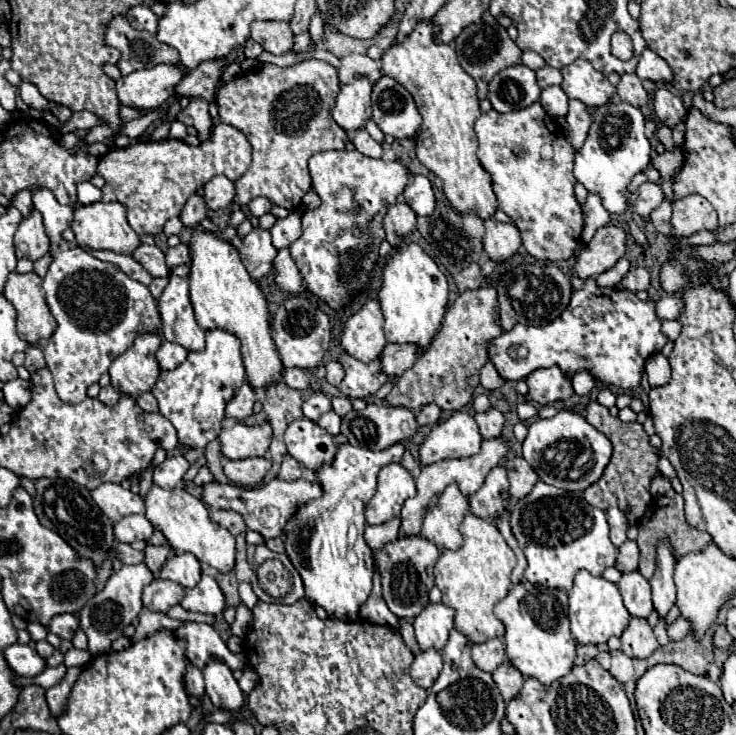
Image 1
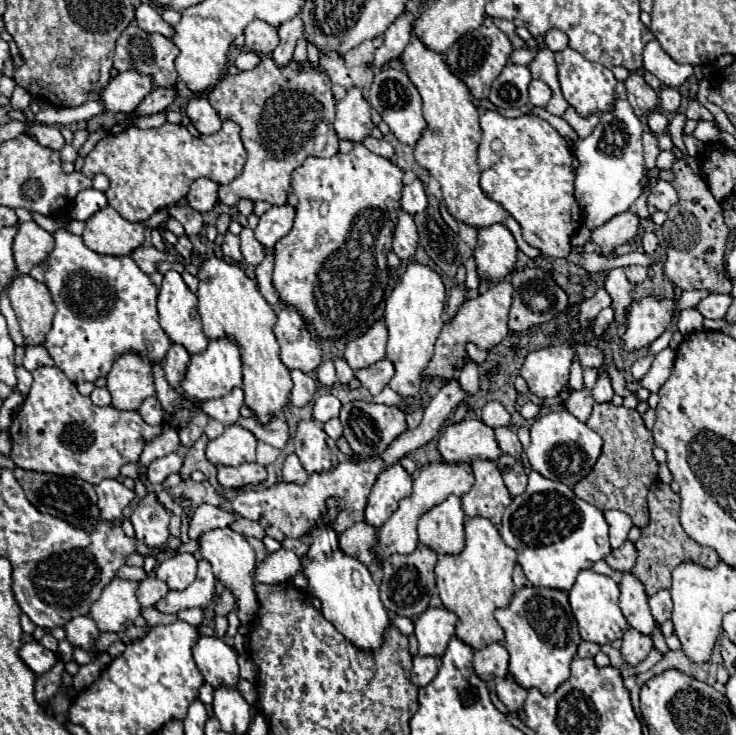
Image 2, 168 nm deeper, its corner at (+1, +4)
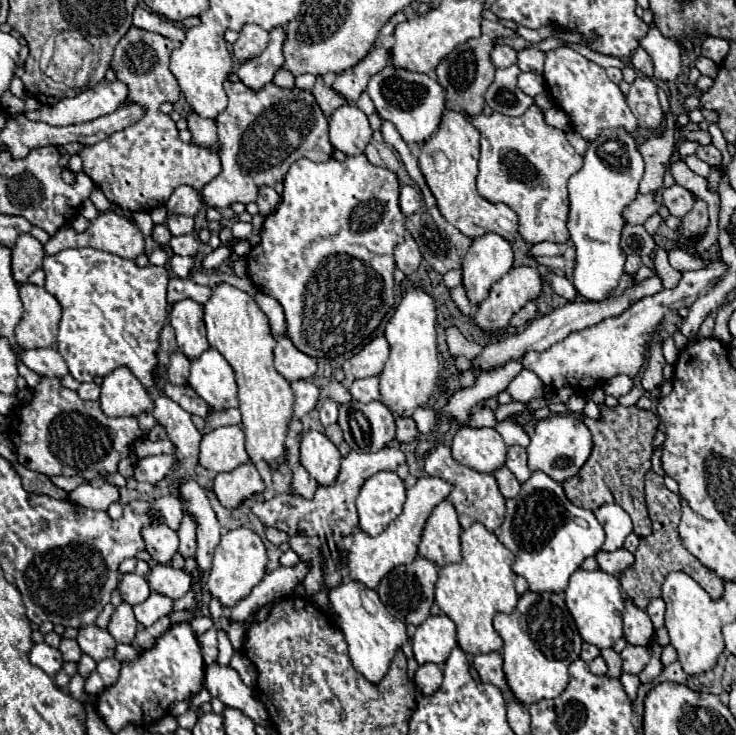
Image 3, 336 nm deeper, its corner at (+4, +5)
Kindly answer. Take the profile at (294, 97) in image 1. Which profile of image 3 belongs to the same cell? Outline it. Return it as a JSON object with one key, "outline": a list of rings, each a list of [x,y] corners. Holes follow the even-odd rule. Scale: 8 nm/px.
{"outline":[[[242,82],[224,84],[228,94],[226,110],[216,118],[220,140],[220,174],[200,190],[208,206],[232,206],[234,202],[254,202],[262,184],[274,186],[282,182],[290,164],[300,158],[326,162],[332,158],[332,144],[328,140],[328,120],[322,116],[314,96],[298,88],[282,90],[272,82],[254,92]]]}

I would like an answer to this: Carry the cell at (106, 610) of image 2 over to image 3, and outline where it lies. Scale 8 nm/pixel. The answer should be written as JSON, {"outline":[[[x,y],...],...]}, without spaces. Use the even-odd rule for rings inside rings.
{"outline":[[[122,602],[110,624],[108,624],[108,632],[114,636],[116,642],[120,644],[132,644],[134,642],[134,636],[136,636],[136,620],[134,620],[134,614],[132,614],[132,606]]]}

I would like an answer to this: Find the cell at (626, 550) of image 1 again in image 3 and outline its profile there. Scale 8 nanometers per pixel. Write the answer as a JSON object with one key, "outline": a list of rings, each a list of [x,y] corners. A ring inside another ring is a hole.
{"outline":[[[620,548],[616,552],[598,552],[596,562],[598,562],[600,570],[618,578],[626,568],[630,568],[634,564],[634,556],[628,550]]]}

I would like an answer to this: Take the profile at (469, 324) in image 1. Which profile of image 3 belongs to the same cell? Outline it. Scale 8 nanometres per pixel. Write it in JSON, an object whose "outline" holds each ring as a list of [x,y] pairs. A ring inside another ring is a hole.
{"outline":[[[516,266],[504,274],[492,288],[490,296],[478,306],[476,324],[494,332],[506,328],[510,318],[530,300],[542,294],[542,276],[536,266]]]}

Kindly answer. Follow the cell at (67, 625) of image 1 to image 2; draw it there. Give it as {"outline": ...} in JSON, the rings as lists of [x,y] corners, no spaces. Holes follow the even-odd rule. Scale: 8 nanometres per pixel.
{"outline":[[[73,617],[63,629],[65,629],[67,641],[77,647],[83,647],[85,651],[91,651],[95,639],[99,637],[99,629],[97,625],[93,625],[89,617]]]}

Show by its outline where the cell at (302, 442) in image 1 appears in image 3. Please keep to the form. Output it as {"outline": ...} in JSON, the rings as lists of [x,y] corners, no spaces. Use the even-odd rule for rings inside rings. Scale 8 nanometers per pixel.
{"outline":[[[306,432],[300,442],[300,462],[320,486],[332,486],[340,472],[342,454],[320,432]]]}

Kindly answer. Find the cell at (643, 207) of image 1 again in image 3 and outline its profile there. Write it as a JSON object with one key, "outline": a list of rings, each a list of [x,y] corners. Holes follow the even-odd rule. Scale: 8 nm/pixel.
{"outline":[[[674,184],[674,186],[670,186],[670,188],[666,188],[662,192],[662,202],[670,210],[672,216],[680,216],[682,218],[682,216],[686,216],[692,210],[694,194],[690,196],[690,192],[686,188]]]}

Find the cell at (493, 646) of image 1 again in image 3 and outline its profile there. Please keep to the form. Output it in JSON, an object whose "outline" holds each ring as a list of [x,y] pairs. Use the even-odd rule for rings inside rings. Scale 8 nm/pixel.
{"outline":[[[490,652],[490,654],[478,654],[474,658],[474,668],[480,676],[482,682],[488,682],[488,684],[494,684],[498,686],[504,696],[512,696],[508,686],[506,686],[506,680],[504,680],[504,672],[502,672],[502,656],[498,652]]]}

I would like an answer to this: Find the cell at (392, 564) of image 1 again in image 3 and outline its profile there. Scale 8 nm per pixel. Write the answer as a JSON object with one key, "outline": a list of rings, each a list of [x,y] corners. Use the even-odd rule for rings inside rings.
{"outline":[[[416,556],[412,564],[408,566],[398,566],[394,568],[390,574],[386,574],[380,582],[380,586],[376,588],[382,604],[386,606],[386,610],[396,616],[398,620],[402,620],[404,624],[412,624],[418,626],[422,624],[428,616],[430,616],[430,608],[434,604],[434,586],[438,580],[438,566],[422,556]]]}

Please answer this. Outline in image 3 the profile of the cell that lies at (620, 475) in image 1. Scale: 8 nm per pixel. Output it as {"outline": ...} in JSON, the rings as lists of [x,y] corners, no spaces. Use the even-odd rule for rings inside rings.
{"outline":[[[600,406],[602,420],[584,418],[584,424],[592,432],[594,450],[578,476],[572,476],[570,480],[562,482],[562,488],[572,504],[578,504],[586,510],[596,510],[606,502],[614,502],[622,506],[632,522],[634,522],[634,534],[640,538],[648,536],[650,530],[650,518],[644,506],[644,474],[650,470],[650,456],[654,452],[654,436],[658,432],[658,416],[652,410],[640,410],[636,406],[616,406],[606,408]]]}

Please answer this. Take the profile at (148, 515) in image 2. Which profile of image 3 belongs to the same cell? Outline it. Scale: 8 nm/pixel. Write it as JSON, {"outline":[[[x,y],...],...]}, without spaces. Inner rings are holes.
{"outline":[[[156,524],[150,528],[142,530],[144,542],[146,542],[146,550],[150,552],[152,560],[160,562],[160,564],[168,564],[172,560],[172,556],[178,552],[178,536],[174,530],[166,528],[166,524]]]}

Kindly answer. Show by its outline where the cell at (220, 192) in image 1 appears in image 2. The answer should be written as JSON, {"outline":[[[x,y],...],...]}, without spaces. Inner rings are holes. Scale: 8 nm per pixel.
{"outline":[[[201,177],[191,185],[191,191],[187,193],[187,203],[193,209],[205,213],[205,211],[211,211],[215,207],[217,195],[219,195],[219,183],[211,181],[207,177]]]}

